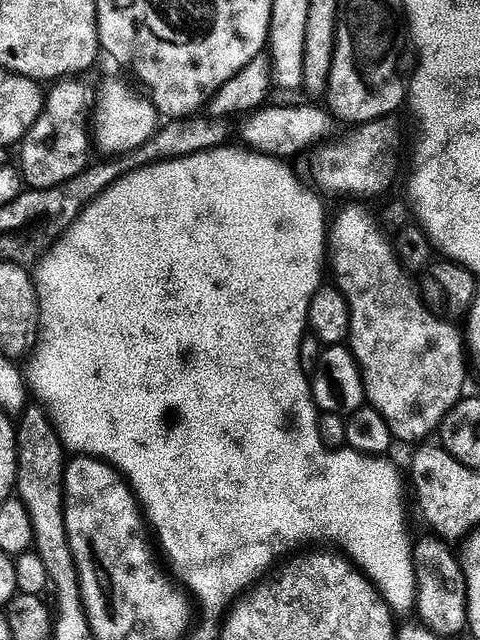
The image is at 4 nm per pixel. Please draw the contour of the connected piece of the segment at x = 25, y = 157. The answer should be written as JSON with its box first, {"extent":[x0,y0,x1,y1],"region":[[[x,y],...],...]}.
{"extent":[18,79,90,190],"region":[[[64,79],[51,86],[43,113],[19,142],[18,168],[29,190],[57,189],[89,168],[90,93],[88,97],[87,87],[76,81],[79,80]]]}

